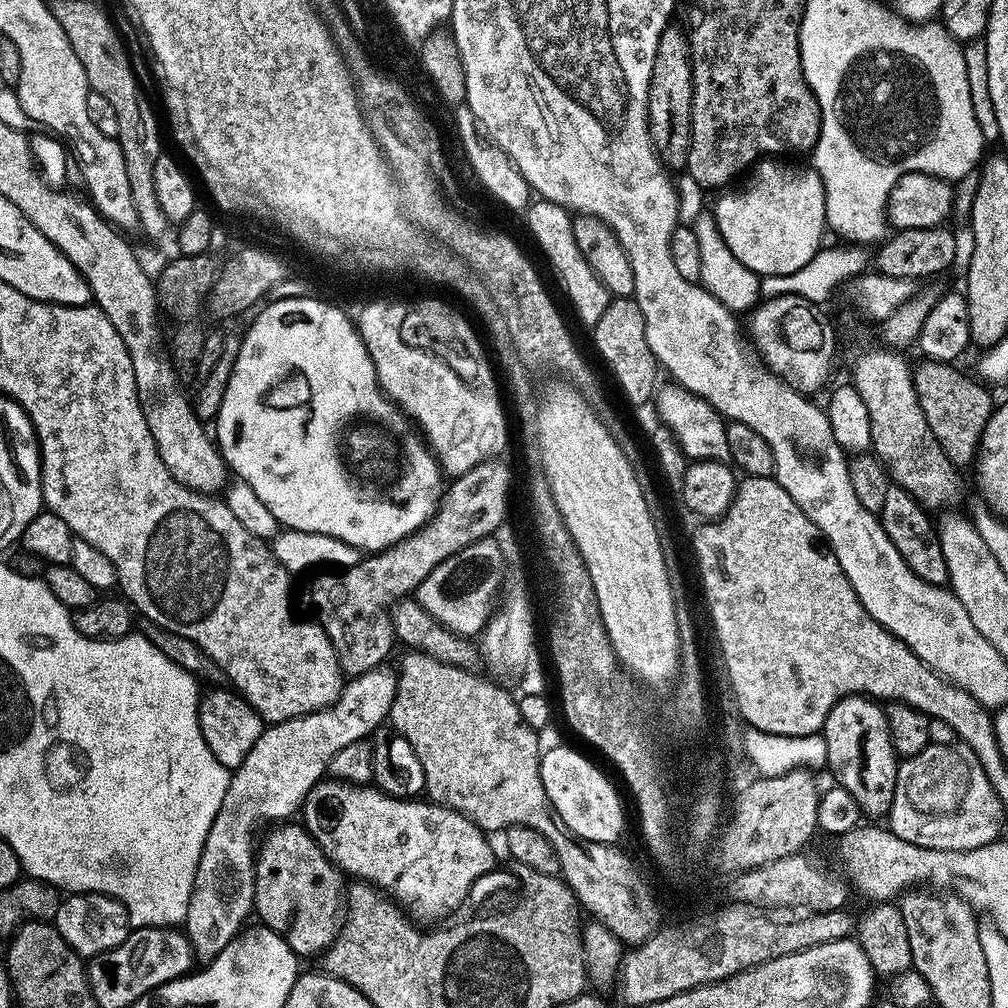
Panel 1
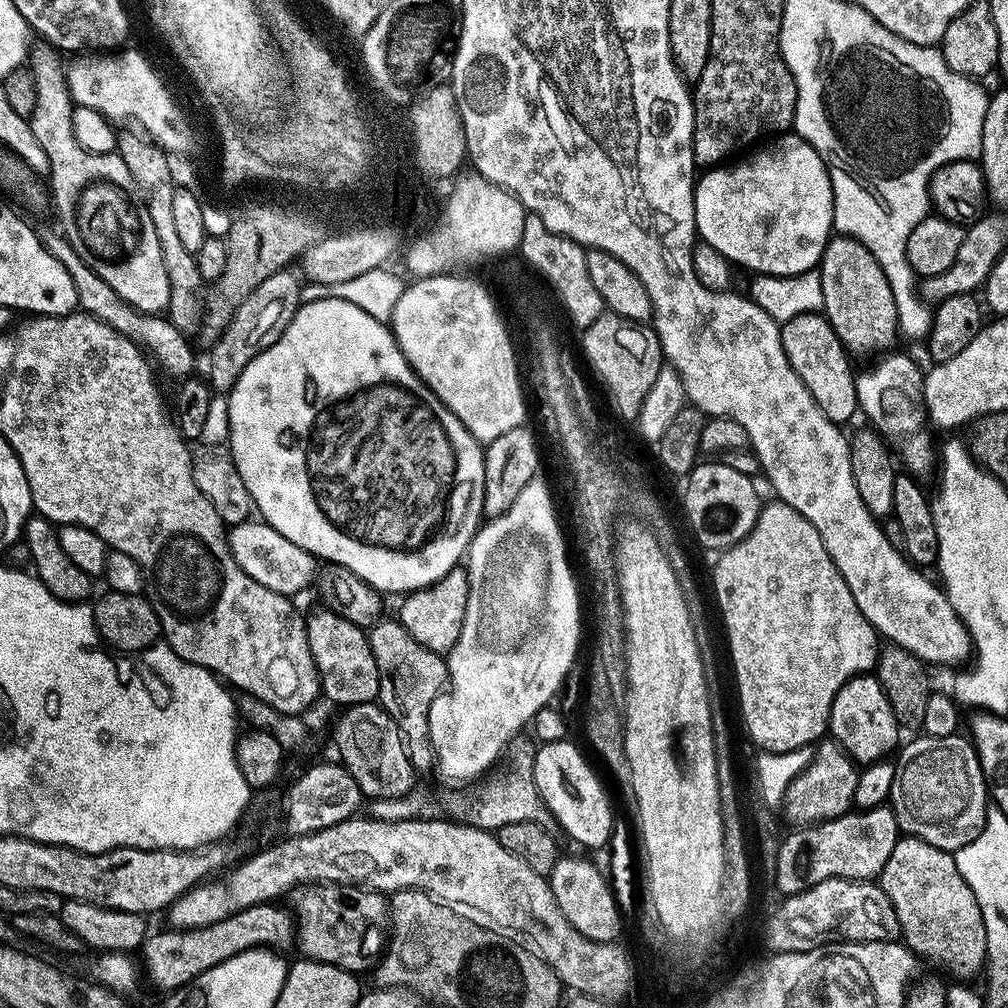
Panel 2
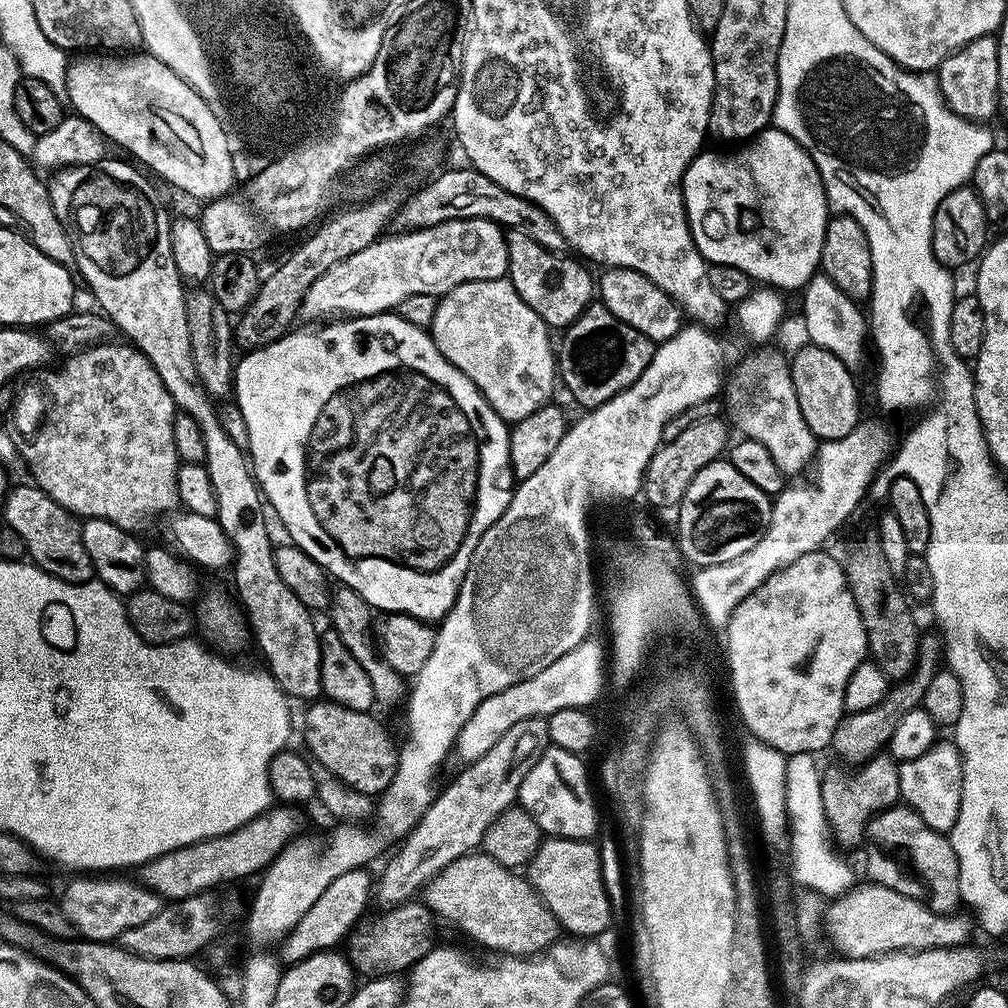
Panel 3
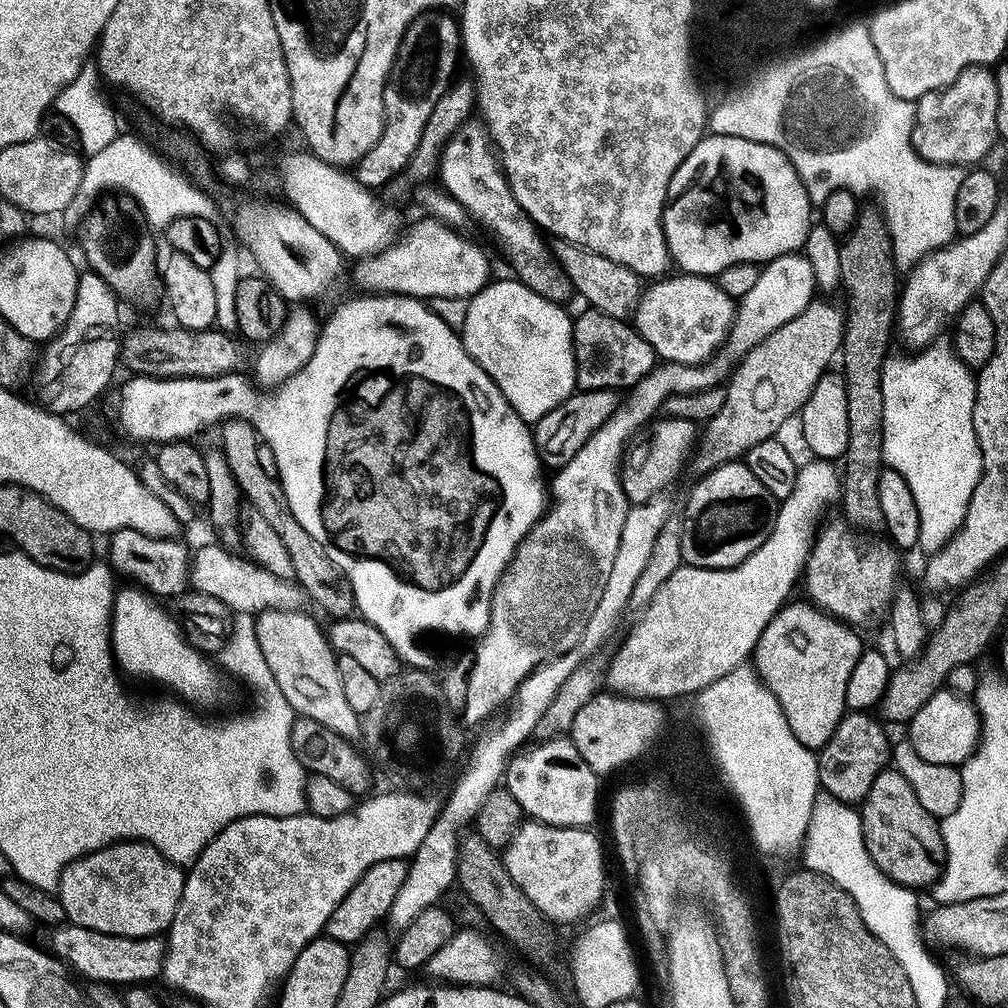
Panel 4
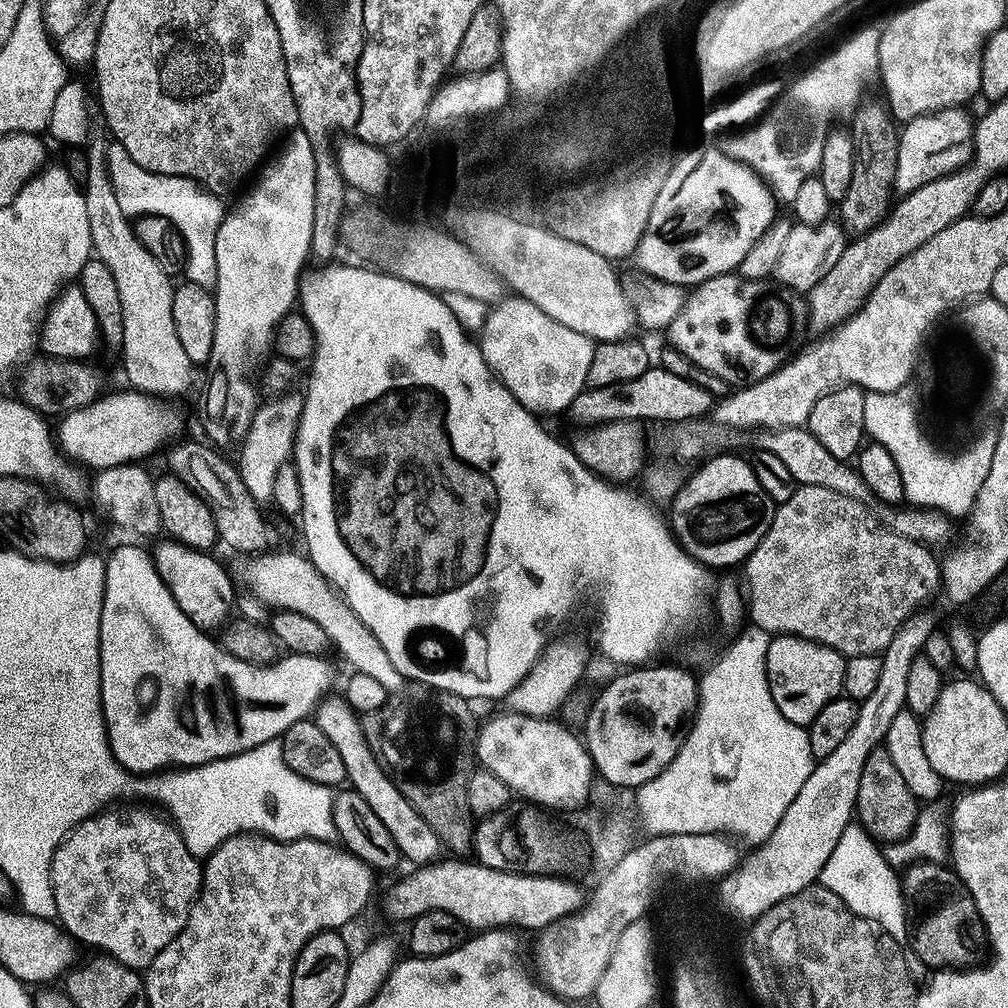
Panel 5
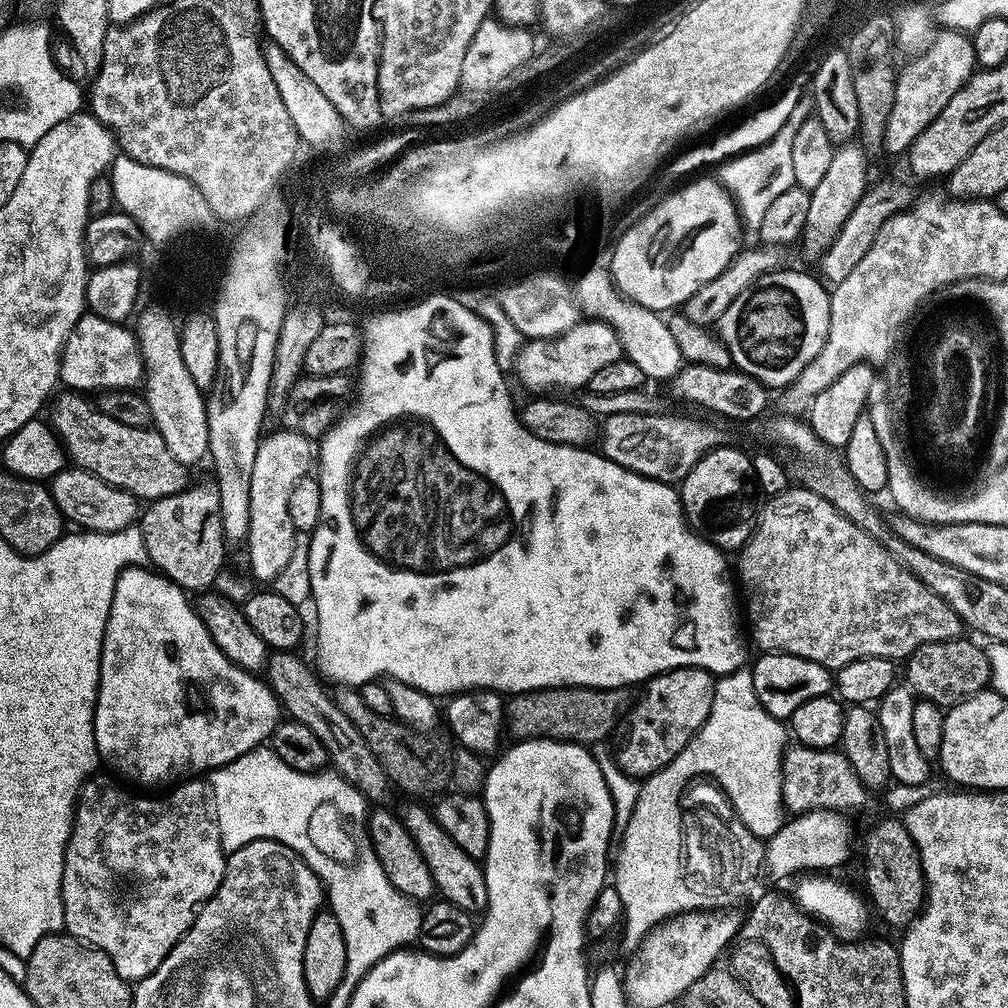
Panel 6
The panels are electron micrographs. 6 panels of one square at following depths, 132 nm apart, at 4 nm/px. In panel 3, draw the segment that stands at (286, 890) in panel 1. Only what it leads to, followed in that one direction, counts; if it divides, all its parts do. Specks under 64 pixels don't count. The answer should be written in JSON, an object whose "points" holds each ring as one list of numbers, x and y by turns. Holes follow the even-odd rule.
{"points":[[411,900,380,915,382,916,374,924,368,926,364,922,354,928,346,942,349,964,362,976,401,975,434,947,432,928,436,920,423,901]]}

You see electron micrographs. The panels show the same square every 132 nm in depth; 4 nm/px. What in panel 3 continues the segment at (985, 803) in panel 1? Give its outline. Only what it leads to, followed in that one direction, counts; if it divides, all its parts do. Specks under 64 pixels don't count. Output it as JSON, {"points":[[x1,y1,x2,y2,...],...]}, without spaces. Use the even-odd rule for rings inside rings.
{"points":[[937,742,926,754,922,754,922,758,905,760,900,764,900,800,913,808,918,818,922,818,922,822,935,832,951,833,958,818,963,789,964,762,955,743]]}

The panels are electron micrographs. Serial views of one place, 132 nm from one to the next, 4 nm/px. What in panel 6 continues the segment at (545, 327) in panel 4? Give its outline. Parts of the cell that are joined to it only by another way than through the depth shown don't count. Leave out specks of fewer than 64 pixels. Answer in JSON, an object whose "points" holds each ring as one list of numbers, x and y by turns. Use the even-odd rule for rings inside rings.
{"points":[[589,319,587,322,577,322,574,327,555,338,529,339,524,342,516,355,514,373,532,394,552,394,555,388,583,389,590,378,602,370,602,366,620,359,622,349,615,329,600,320]]}

